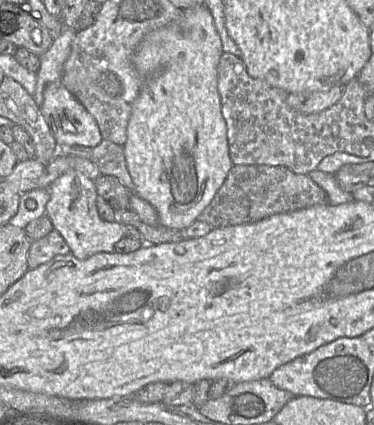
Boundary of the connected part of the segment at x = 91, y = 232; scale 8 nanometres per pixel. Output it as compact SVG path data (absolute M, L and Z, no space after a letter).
M69 170L57 178L49 187L50 199L46 215L53 229L67 242L70 252L79 260L86 260L99 252L115 252L115 244L125 237L125 225L121 222L103 220L97 209L95 182L76 170Z

